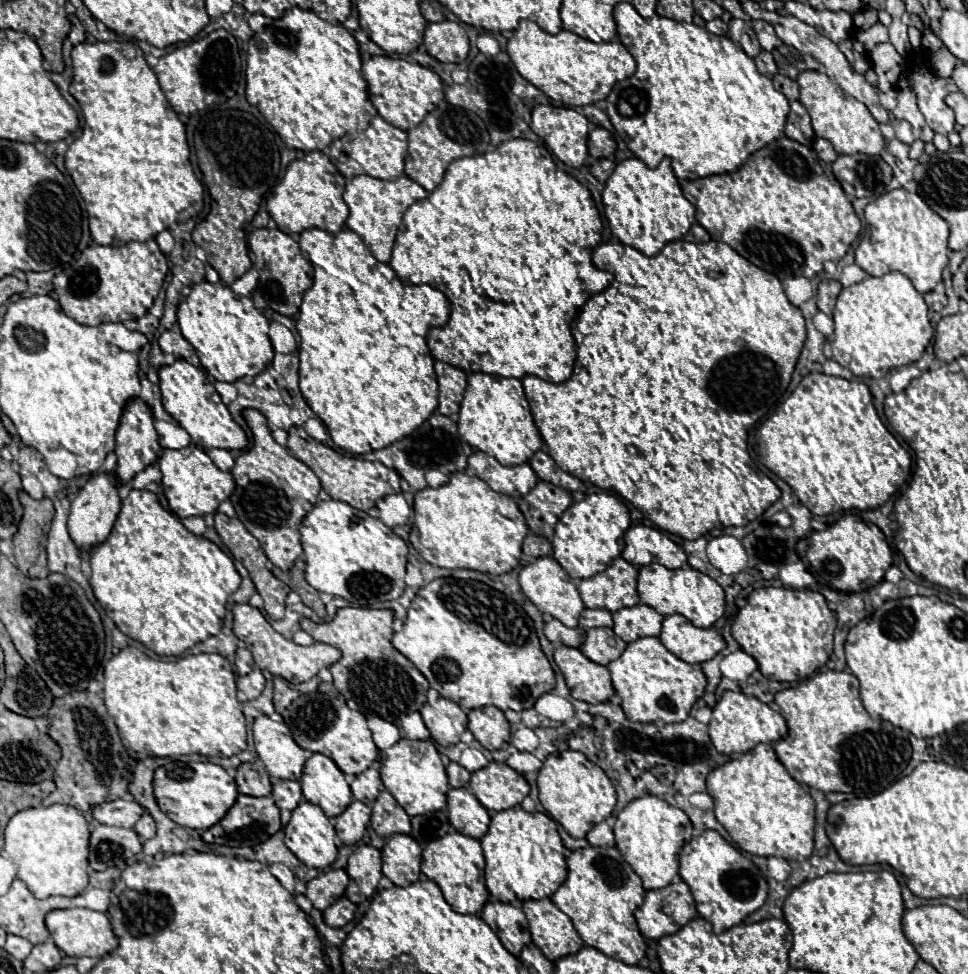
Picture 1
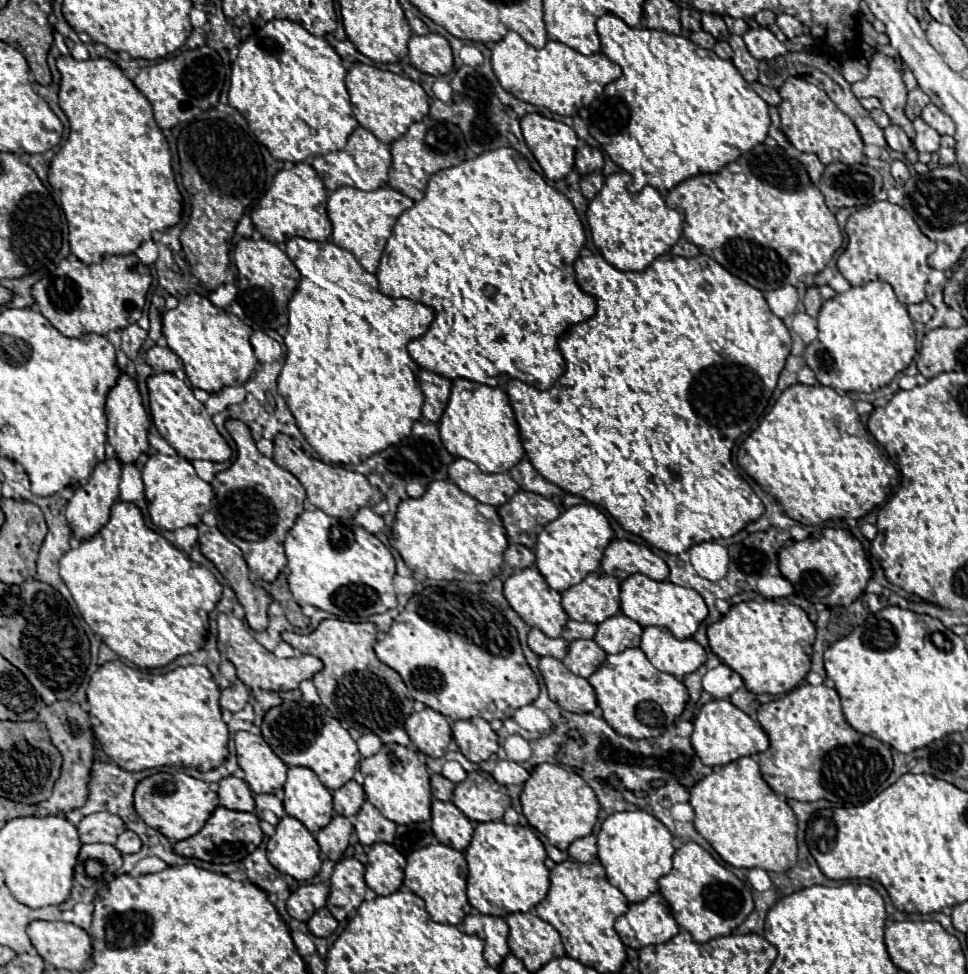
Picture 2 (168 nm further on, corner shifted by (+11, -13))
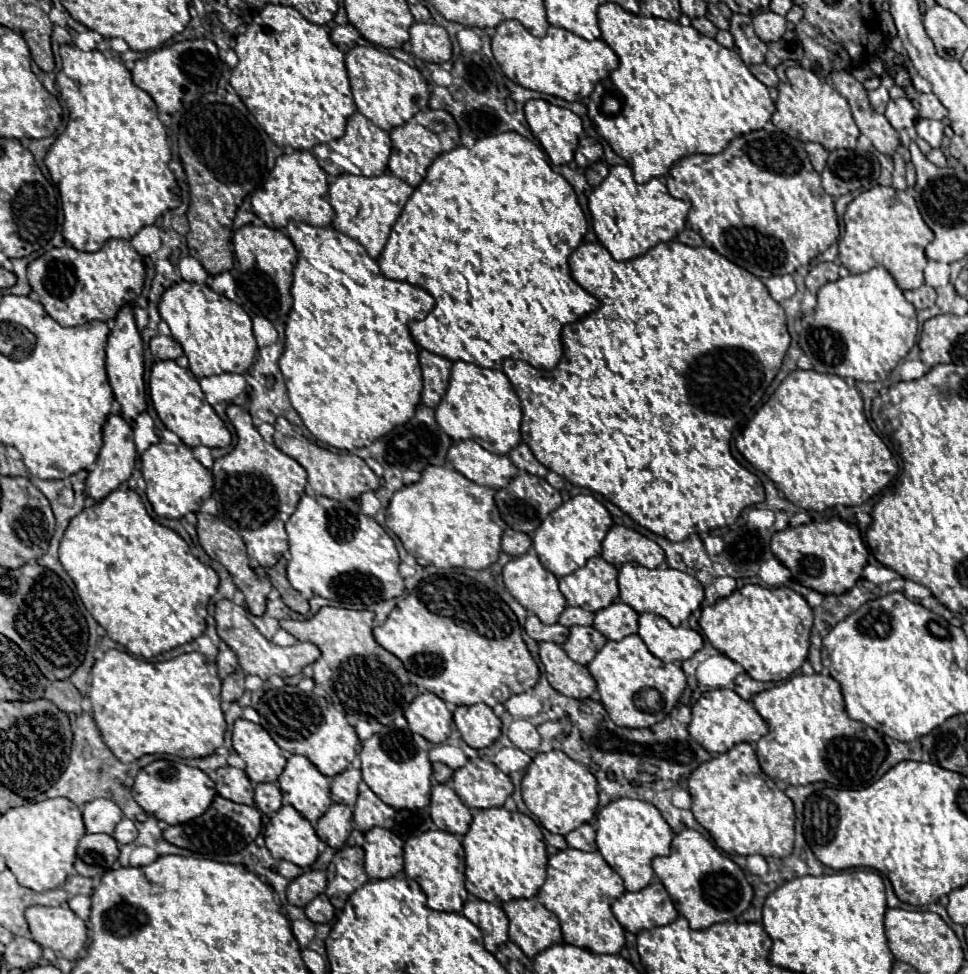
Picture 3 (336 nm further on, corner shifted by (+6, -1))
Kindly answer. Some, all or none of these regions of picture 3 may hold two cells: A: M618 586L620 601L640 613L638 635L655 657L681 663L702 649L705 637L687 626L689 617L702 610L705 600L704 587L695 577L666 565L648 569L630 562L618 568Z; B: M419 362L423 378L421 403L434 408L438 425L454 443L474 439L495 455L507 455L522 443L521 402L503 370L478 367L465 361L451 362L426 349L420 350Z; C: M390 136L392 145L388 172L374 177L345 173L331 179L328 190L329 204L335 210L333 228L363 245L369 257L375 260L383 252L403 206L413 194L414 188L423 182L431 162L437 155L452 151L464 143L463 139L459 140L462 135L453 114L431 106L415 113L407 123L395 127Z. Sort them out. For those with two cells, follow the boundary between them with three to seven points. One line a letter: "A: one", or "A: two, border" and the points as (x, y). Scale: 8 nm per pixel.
A: two, border (640, 614), (647, 611), (654, 612), (663, 616), (675, 626), (686, 625)
B: two, border (453, 362), (450, 368), (448, 386), (438, 405), (434, 408)
C: two, border (388, 172), (402, 178), (414, 187)

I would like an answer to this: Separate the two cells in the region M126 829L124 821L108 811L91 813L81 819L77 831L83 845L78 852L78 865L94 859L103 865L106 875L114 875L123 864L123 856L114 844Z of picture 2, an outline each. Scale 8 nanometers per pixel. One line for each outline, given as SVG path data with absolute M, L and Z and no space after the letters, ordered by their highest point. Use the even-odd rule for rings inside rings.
M100 811L81 819L77 831L82 844L116 844L118 836L126 829L120 817L108 811Z
M91 843L81 845L78 852L78 865L84 865L85 861L95 860L105 868L106 875L112 876L122 867L123 856L114 847L114 844Z

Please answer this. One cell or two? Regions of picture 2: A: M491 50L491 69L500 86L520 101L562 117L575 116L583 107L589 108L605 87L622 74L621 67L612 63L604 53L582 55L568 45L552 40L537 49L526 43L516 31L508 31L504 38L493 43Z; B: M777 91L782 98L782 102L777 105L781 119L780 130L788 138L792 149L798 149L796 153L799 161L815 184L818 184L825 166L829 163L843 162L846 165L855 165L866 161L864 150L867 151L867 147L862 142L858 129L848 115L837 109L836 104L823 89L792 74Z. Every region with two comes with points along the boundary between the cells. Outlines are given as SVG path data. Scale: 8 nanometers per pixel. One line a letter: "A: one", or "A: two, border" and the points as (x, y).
A: one
B: two, border (798, 153), (801, 151), (813, 152), (825, 165)

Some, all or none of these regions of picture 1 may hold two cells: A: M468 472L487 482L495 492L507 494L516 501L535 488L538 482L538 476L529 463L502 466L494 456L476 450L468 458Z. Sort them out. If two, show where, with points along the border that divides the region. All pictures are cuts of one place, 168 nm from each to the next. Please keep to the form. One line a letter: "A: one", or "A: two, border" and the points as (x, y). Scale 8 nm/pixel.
A: one

